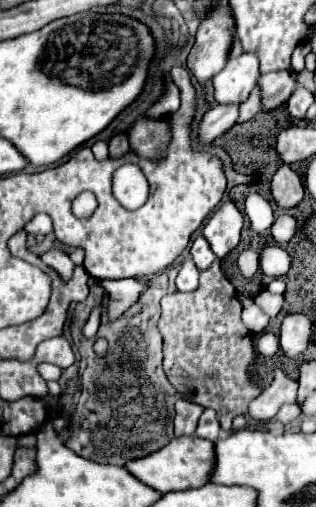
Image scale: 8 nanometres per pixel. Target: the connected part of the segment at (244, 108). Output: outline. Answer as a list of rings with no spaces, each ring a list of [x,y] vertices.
[[[256,87],[256,89],[250,93],[248,101],[244,101],[244,103],[240,105],[240,115],[238,115],[238,121],[236,121],[236,123],[250,121],[258,111],[260,111],[260,91],[258,91],[258,87]]]

